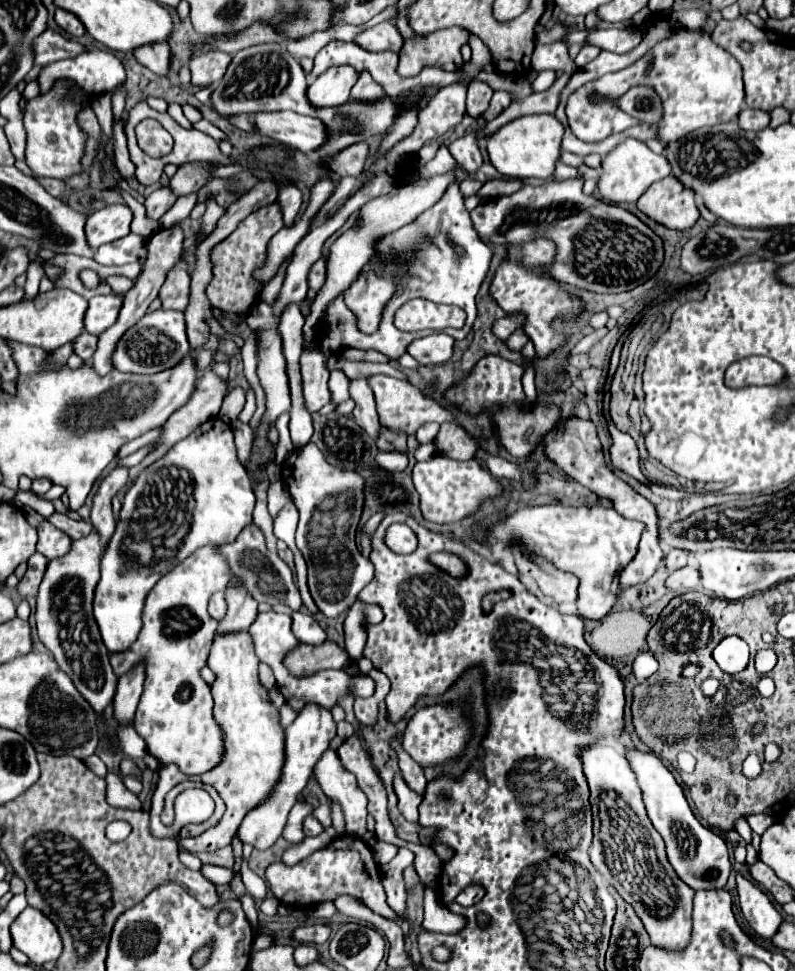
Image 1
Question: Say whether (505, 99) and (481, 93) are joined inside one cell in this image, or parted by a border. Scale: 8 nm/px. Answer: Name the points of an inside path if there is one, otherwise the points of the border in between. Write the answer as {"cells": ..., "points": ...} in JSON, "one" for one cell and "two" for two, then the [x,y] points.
{"cells":"two","points":[[480,116],[489,107],[494,91]]}

